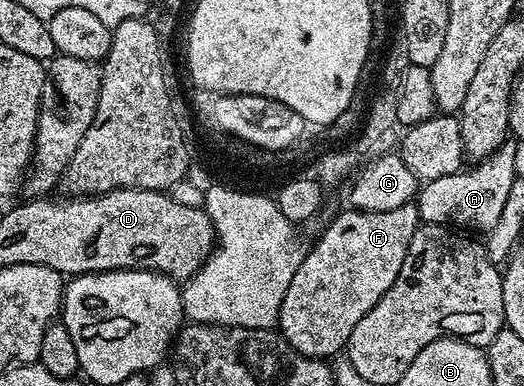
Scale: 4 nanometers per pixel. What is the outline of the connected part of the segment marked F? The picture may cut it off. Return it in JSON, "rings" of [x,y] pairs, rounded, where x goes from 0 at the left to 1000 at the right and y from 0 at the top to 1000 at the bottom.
{"rings":[[[788,526],[754,536],[754,547],[691,552],[685,541],[668,539],[664,549],[647,554],[599,630],[597,648],[576,676],[573,668],[565,679],[548,754],[532,769],[532,860],[544,886],[580,925],[630,930],[656,907],[670,858],[677,858],[677,837],[685,837],[685,826],[693,826],[693,816],[700,816],[700,806],[708,806],[708,795],[731,775],[746,733],[754,733],[754,712],[761,712],[769,671],[777,671],[777,640],[784,640],[784,619],[798,583],[805,580],[800,547]]]}

